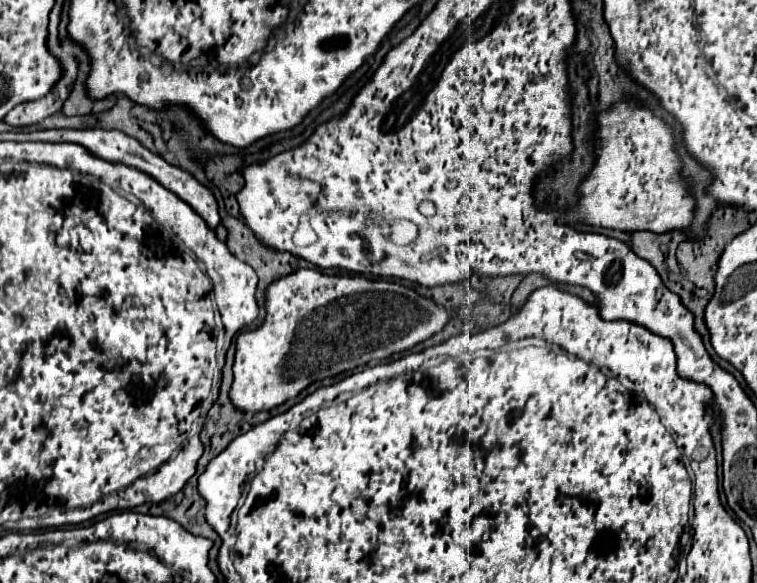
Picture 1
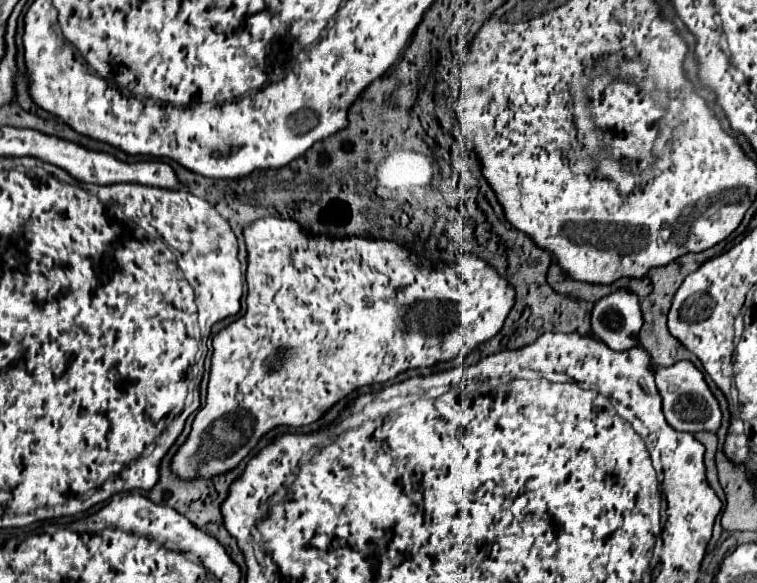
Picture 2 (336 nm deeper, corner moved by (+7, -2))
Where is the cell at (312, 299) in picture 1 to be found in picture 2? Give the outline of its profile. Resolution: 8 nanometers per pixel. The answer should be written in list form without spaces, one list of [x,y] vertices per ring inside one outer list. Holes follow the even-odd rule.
[[[264,217],[258,219],[256,223],[248,225],[244,229],[244,241],[248,247],[248,271],[246,271],[246,281],[248,281],[248,309],[246,315],[228,325],[224,331],[220,331],[212,339],[214,355],[212,355],[212,369],[210,369],[210,383],[208,383],[208,397],[206,397],[206,407],[202,407],[194,419],[192,433],[186,439],[186,443],[178,449],[178,453],[172,459],[172,469],[176,475],[184,479],[192,477],[214,477],[222,471],[230,471],[236,467],[248,451],[258,443],[258,439],[274,429],[276,425],[310,425],[320,415],[330,409],[336,401],[346,397],[350,391],[362,385],[370,383],[386,383],[394,379],[398,373],[406,369],[418,369],[418,367],[430,367],[438,361],[450,361],[454,359],[460,351],[472,351],[478,343],[494,337],[508,311],[514,305],[514,289],[500,277],[488,263],[472,254],[460,255],[460,261],[440,265],[438,269],[430,265],[416,265],[412,261],[412,253],[394,243],[394,241],[376,241],[376,239],[364,239],[364,237],[348,237],[348,239],[330,239],[330,237],[308,237],[298,223],[294,221],[282,221],[274,217]]]

